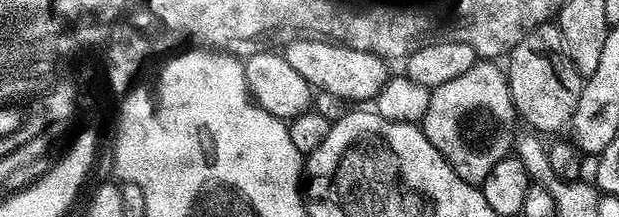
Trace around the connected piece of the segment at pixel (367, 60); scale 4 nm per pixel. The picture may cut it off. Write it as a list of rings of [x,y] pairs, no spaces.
[[[299,38],[295,42],[290,42],[289,45],[282,47],[281,53],[285,60],[289,60],[289,65],[295,71],[301,72],[301,76],[305,76],[305,80],[316,91],[324,90],[325,93],[332,94],[335,98],[344,98],[345,101],[351,102],[347,104],[370,103],[381,93],[383,86],[389,79],[388,63],[384,59],[369,52],[361,52],[343,46],[340,42],[324,42],[322,38]]]

